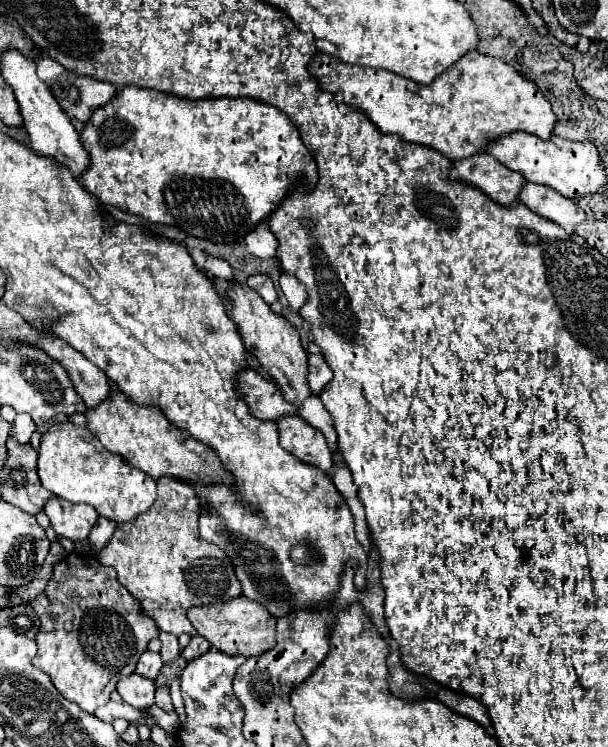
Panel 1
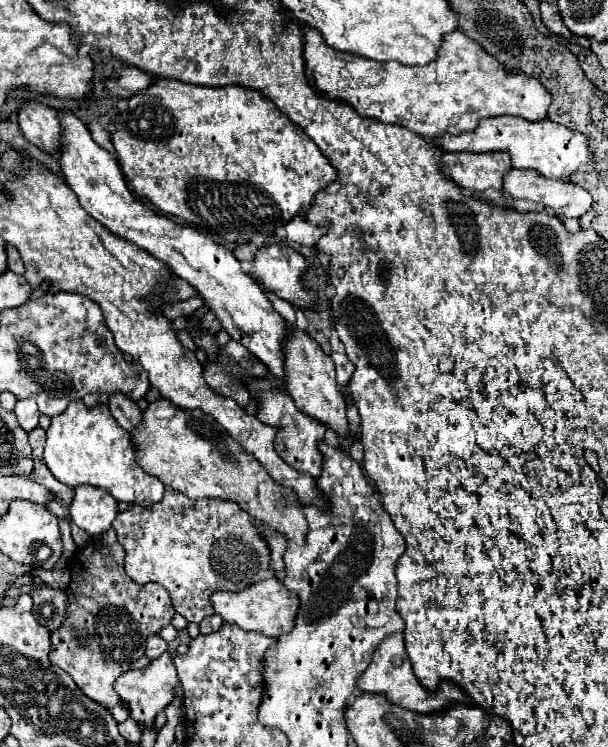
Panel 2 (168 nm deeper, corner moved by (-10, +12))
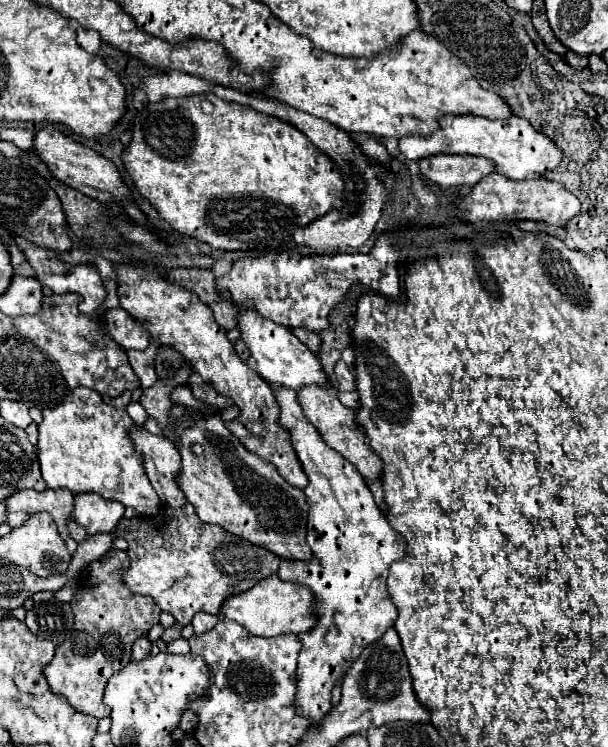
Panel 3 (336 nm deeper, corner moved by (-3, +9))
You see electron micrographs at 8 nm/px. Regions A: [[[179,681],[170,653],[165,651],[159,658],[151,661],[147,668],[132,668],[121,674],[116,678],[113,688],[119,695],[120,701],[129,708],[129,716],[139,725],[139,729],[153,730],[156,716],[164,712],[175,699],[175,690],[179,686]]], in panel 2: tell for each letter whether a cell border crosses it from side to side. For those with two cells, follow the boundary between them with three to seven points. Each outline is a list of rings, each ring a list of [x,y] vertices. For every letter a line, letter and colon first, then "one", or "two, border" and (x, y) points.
A: one

